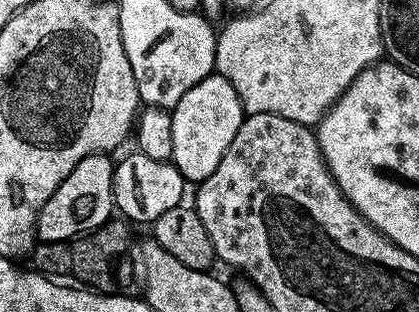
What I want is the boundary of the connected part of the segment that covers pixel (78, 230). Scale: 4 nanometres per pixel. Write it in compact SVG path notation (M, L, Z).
M91 153L46 199L42 211L36 220L36 236L40 241L68 241L71 237L79 237L81 233L91 233L102 226L113 216L112 174L114 161L107 153Z

